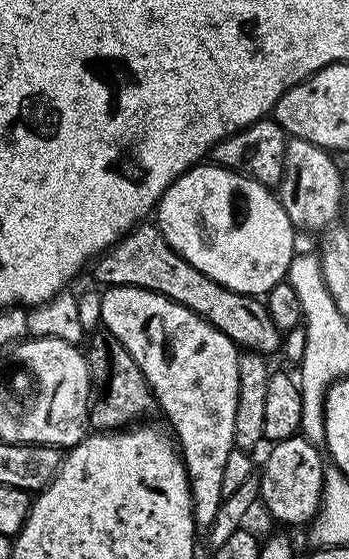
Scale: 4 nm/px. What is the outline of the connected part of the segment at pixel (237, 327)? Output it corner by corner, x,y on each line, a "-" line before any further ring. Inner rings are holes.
143,221
129,231
113,247
102,252
92,264
94,279
106,287
139,287
160,293
208,321
220,333
237,343
239,348
273,356
283,343
283,332
269,315
267,304
257,295
236,293
200,273
180,253
176,253
153,222

